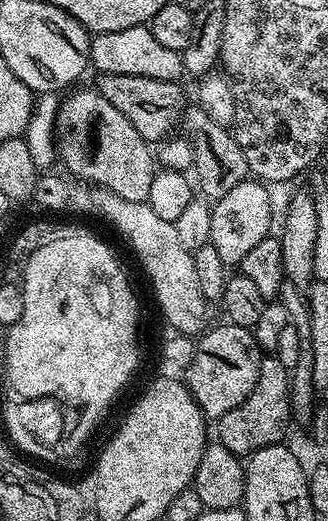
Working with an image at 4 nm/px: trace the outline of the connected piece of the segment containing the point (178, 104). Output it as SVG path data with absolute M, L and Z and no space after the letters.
M98 74L96 89L108 104L113 104L123 116L132 120L132 128L140 132L145 142L157 144L167 136L175 133L174 125L181 123L184 118L186 98L182 95L178 82L152 80L148 76L116 76L115 74Z

